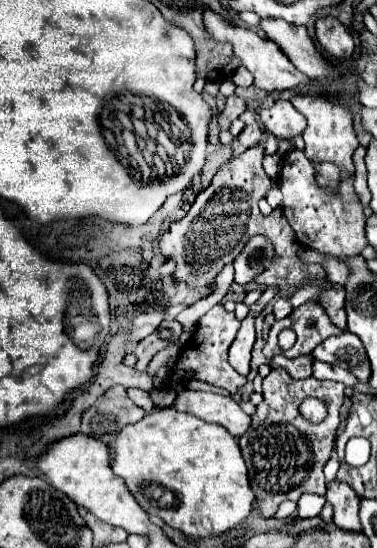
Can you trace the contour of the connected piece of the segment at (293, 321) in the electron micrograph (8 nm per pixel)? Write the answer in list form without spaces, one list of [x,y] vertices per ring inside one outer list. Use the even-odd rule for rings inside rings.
[[[311,299],[307,303],[303,303],[301,307],[293,309],[285,319],[275,321],[271,331],[269,331],[269,339],[263,347],[263,355],[267,359],[271,359],[273,355],[283,355],[283,357],[299,357],[299,355],[311,355],[313,347],[317,347],[319,343],[323,343],[323,339],[331,337],[331,335],[339,335],[341,329],[337,329],[325,309],[319,305],[319,301]],[[281,329],[293,329],[295,333],[299,333],[299,339],[295,341],[295,345],[289,351],[281,351],[281,347],[277,345],[277,335]]]

